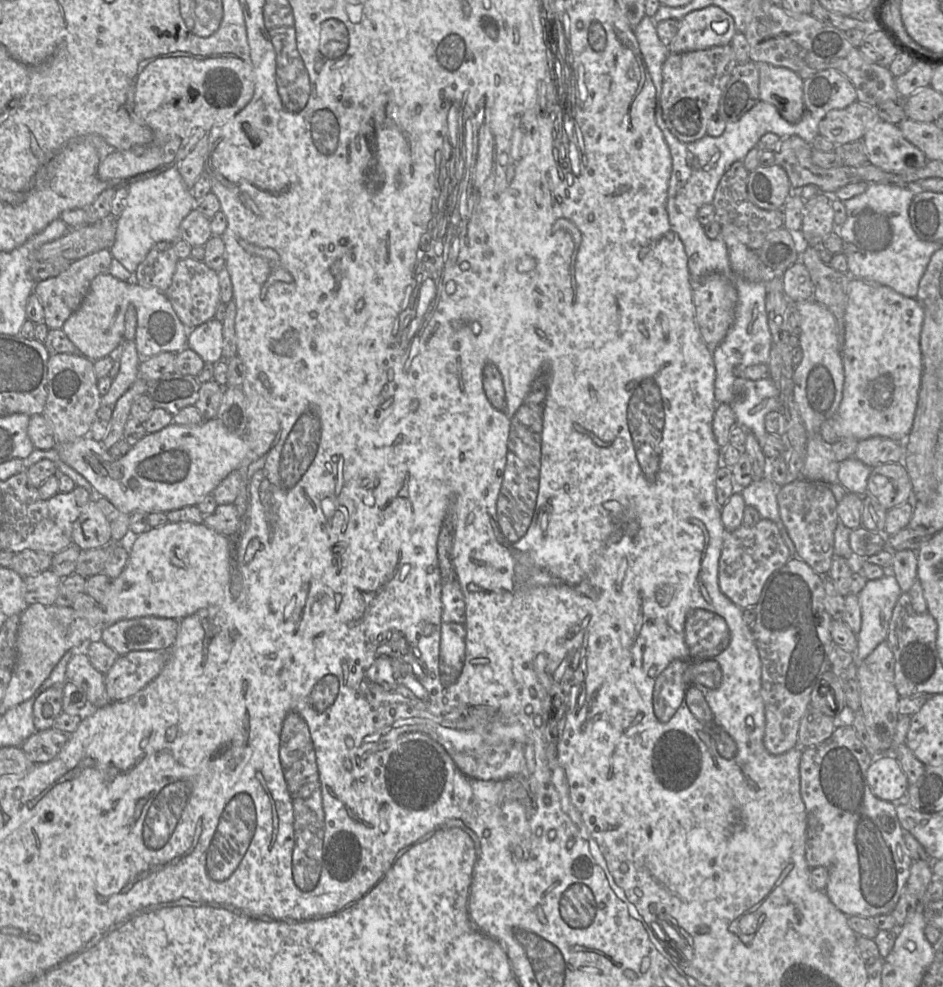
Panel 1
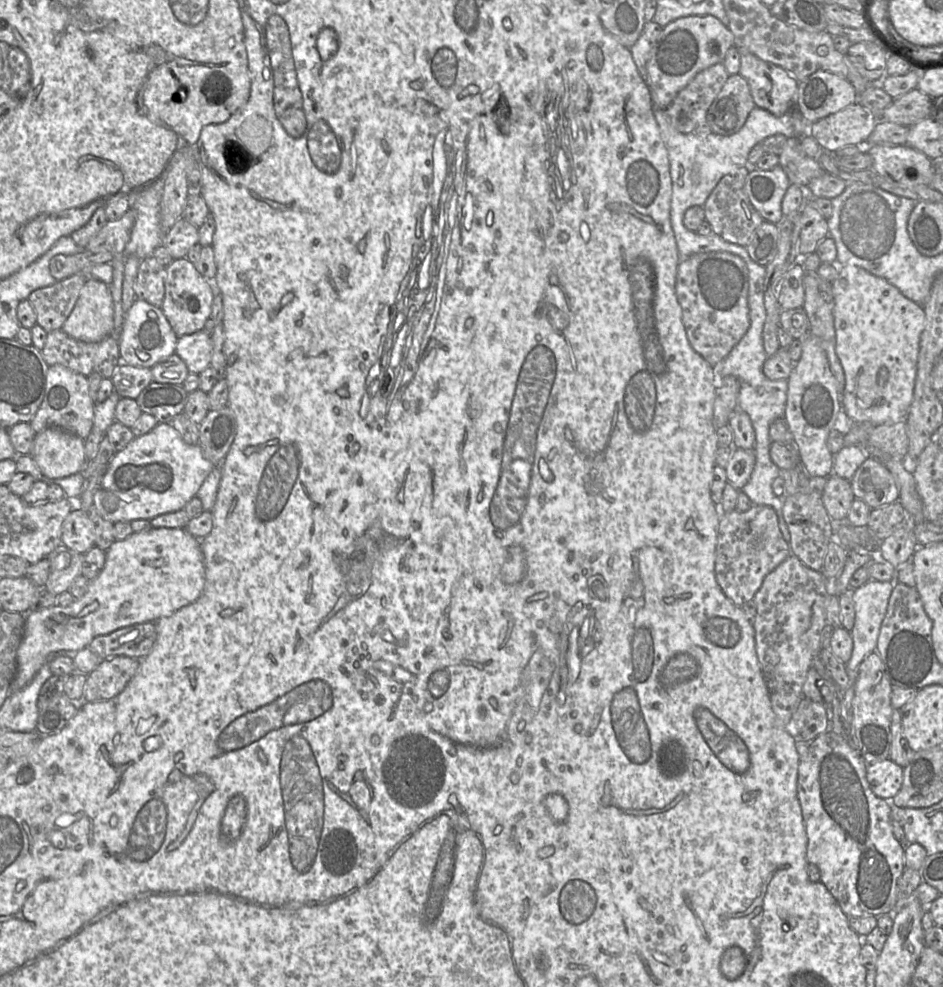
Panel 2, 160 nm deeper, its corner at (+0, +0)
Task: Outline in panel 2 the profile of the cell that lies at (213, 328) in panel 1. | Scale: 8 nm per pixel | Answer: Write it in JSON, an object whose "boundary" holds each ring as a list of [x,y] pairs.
{"boundary":[[[203,329],[178,337],[175,353],[185,362],[189,372],[200,374],[212,358],[211,335]]]}

